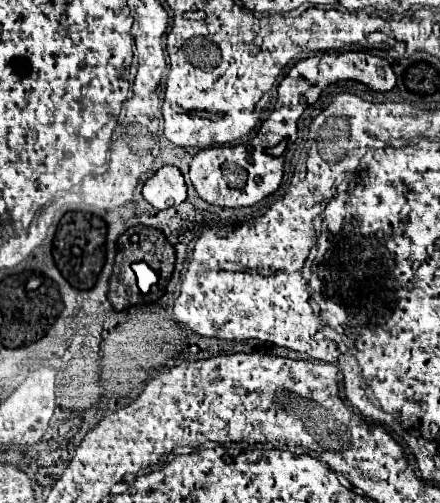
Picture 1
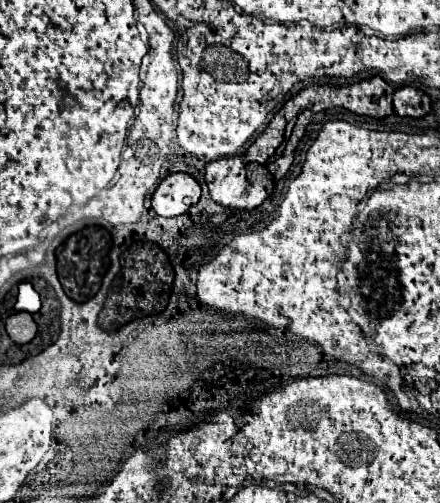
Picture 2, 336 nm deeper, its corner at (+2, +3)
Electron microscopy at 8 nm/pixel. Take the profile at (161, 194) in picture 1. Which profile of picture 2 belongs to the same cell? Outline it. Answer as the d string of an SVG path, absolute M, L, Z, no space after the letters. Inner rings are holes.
M186 172L166 176L152 196L158 216L180 216L200 200L200 184Z

